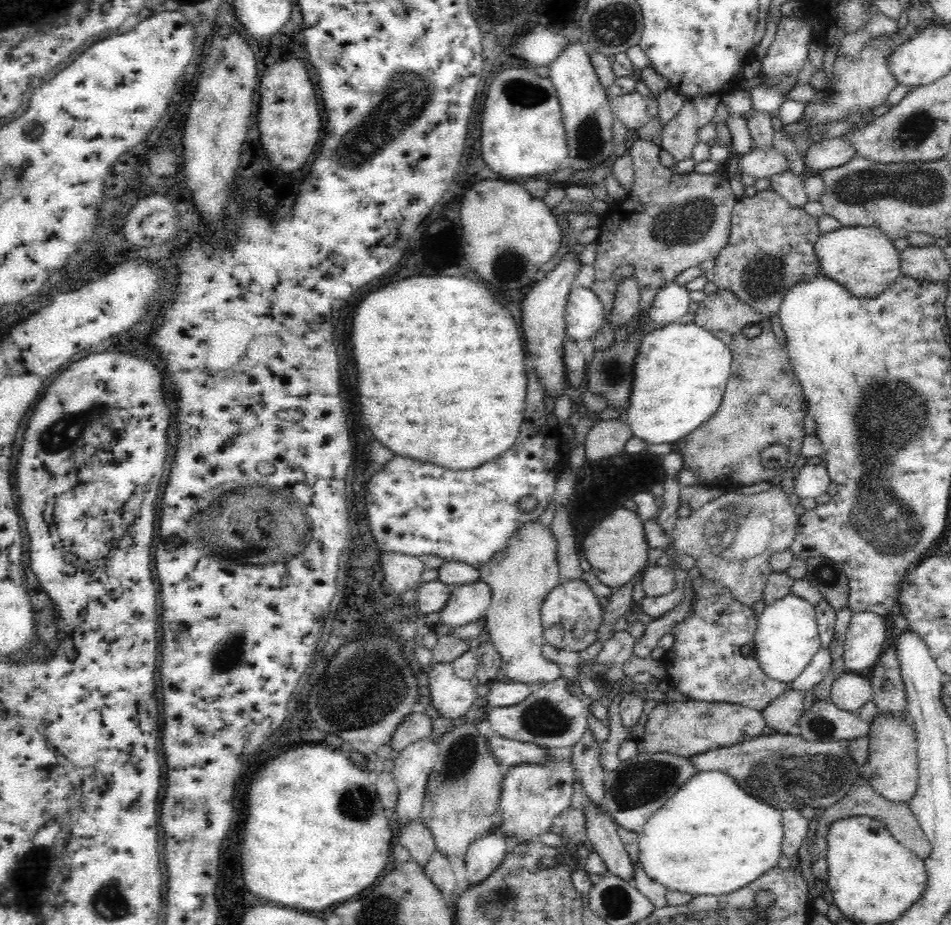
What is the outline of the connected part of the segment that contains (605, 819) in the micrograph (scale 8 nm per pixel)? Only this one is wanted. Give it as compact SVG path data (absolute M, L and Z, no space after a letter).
M584 806L588 841L594 845L595 851L602 857L607 871L622 878L624 882L634 884L636 868L618 837L618 826L598 806Z

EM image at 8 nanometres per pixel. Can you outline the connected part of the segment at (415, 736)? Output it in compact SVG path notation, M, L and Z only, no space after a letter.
M411 712L398 724L398 728L394 730L392 738L389 742L394 750L404 750L408 744L424 738L430 737L432 732L432 720L424 713Z

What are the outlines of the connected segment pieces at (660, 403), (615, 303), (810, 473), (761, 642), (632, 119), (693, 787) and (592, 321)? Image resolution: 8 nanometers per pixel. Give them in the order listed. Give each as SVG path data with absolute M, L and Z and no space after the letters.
M668 324L668 326L660 327L652 334L648 334L641 342L640 355L636 359L635 377L632 384L632 394L630 394L630 407L628 407L627 414L623 417L630 427L634 437L644 439L648 444L664 444L664 442L676 442L684 438L686 434L690 434L694 428L698 428L702 422L706 422L708 418L712 418L712 414L718 410L724 390L726 390L726 382L730 378L730 362L732 362L731 351L724 346L722 342L715 335L706 331L705 328L696 326L696 324Z
M633 277L622 278L617 282L616 292L612 300L611 313L608 320L612 327L624 327L638 312L638 300L640 300L640 283Z
M806 464L794 478L794 493L798 500L826 498L833 489L833 484L824 466Z
M792 593L765 606L764 611L758 615L754 642L754 657L764 674L778 682L792 682L820 650L815 607Z
M636 91L615 96L608 101L611 105L613 118L618 118L620 122L623 122L627 130L636 131L650 120L647 101Z
M700 771L638 833L639 863L653 882L667 889L693 897L730 894L778 867L782 828L778 808L748 794L727 772Z
M573 286L565 309L565 333L575 342L590 339L603 324L604 309L591 288Z

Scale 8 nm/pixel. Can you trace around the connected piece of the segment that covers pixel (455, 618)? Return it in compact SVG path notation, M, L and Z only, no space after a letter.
M482 580L452 587L444 608L438 610L438 621L448 627L476 622L485 616L491 596L490 587Z

